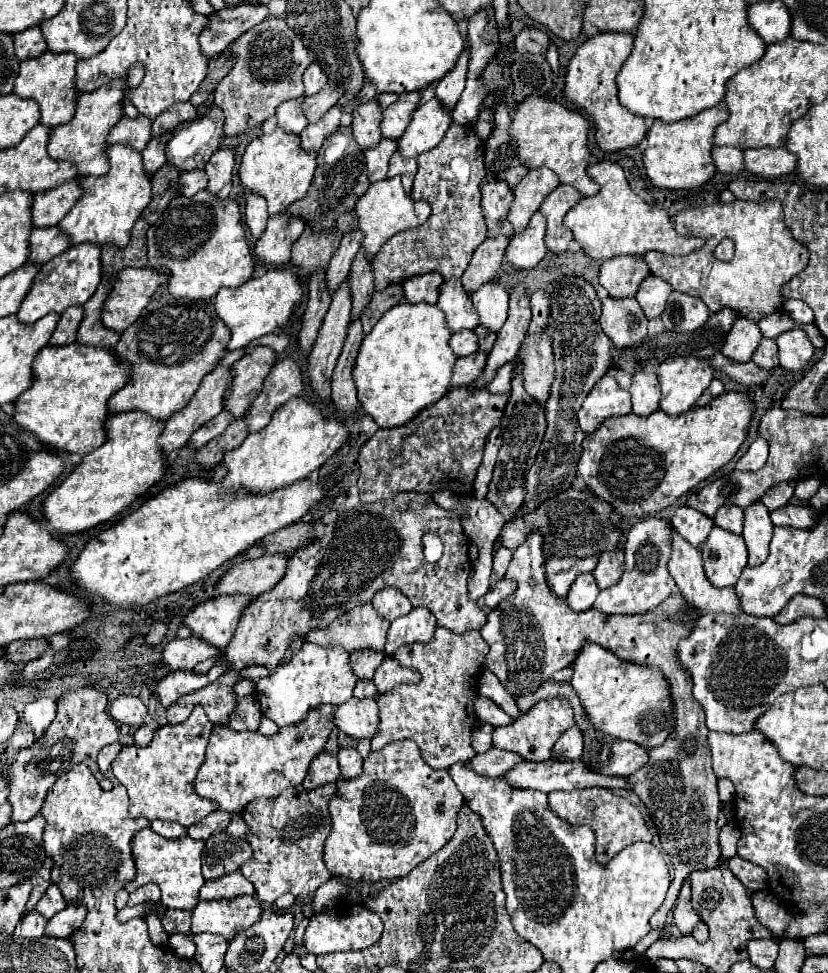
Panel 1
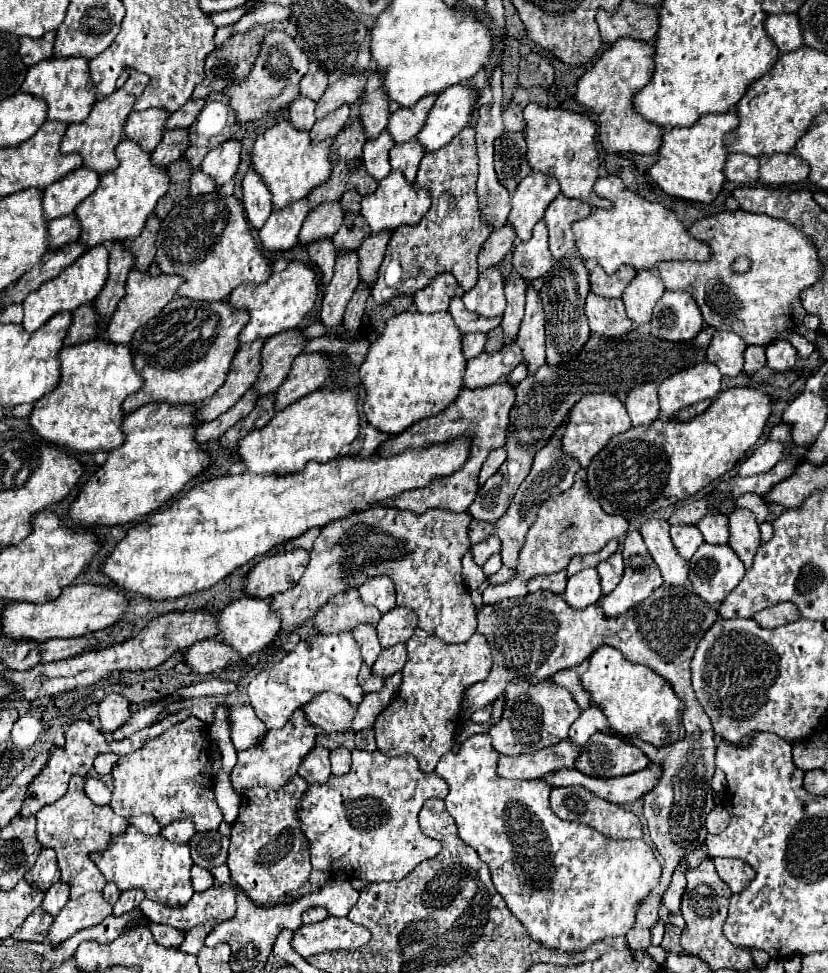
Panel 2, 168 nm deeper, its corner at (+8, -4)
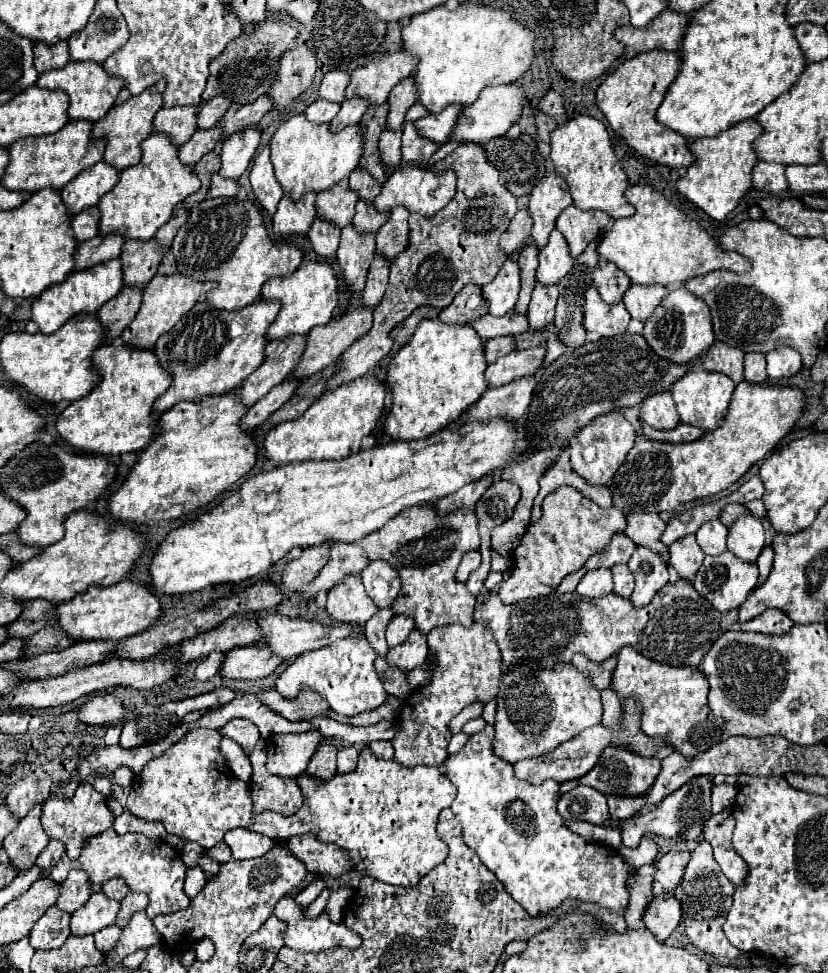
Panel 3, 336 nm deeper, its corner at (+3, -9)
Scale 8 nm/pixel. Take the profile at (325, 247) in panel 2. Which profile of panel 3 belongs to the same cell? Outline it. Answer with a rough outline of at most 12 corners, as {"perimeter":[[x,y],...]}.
{"perimeter":[[316,217],[308,231],[312,249],[336,259],[340,229]]}

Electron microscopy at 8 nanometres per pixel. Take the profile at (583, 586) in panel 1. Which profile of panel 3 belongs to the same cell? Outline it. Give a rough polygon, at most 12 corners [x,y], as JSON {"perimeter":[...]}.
{"perimeter":[[610,569],[588,571],[576,587],[582,597],[612,593]]}

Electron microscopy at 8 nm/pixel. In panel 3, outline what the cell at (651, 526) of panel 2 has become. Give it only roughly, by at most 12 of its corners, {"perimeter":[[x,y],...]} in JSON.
{"perimeter":[[630,511],[626,535],[668,557],[660,543],[666,523],[658,513]]}

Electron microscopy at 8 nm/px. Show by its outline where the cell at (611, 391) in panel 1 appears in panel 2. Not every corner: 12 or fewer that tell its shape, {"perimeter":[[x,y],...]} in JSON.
{"perimeter":[[607,392],[573,406],[563,452],[587,468],[611,436],[631,428]]}

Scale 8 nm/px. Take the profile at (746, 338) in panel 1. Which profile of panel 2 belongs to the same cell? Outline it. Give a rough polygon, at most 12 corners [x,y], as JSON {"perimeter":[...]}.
{"perimeter":[[715,332],[707,360],[723,376],[743,372],[747,344],[739,334]]}

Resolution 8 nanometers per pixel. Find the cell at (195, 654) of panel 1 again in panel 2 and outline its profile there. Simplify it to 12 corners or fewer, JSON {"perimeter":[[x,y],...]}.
{"perimeter":[[201,640],[183,652],[197,674],[211,674],[241,656],[217,640]]}

